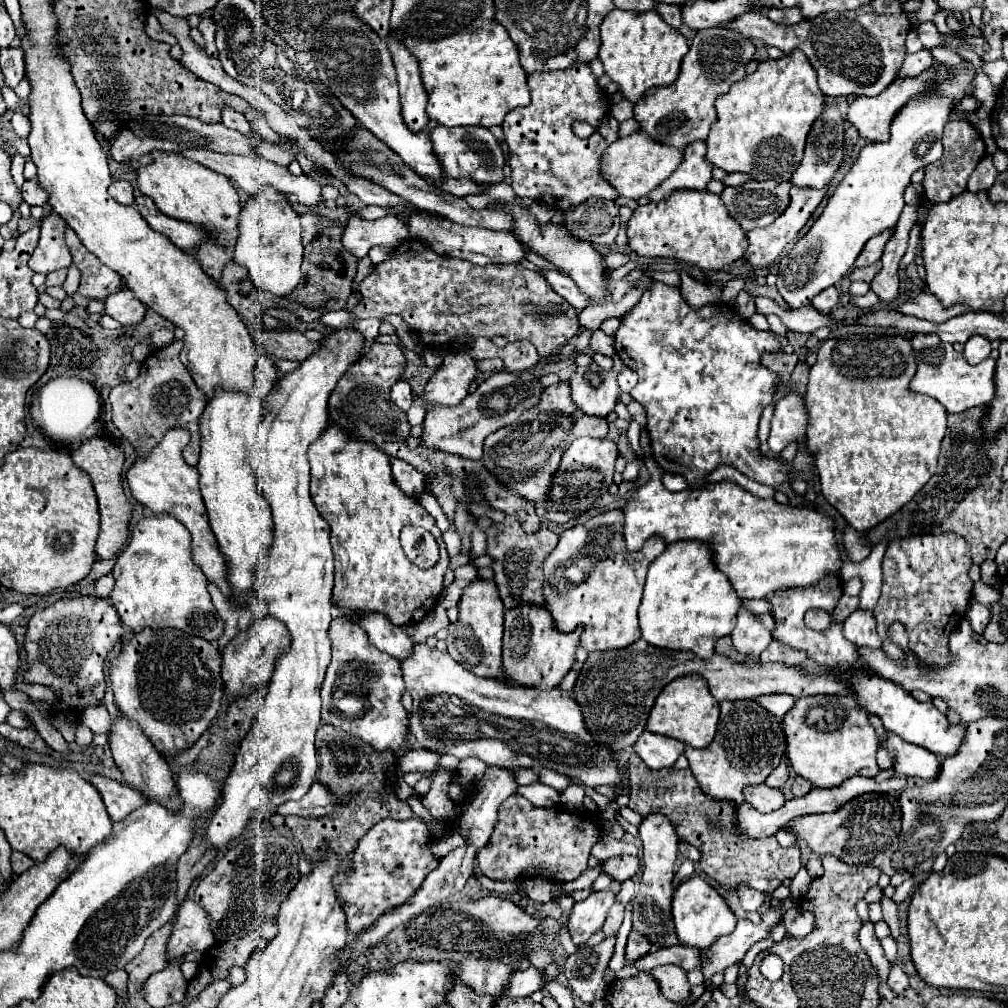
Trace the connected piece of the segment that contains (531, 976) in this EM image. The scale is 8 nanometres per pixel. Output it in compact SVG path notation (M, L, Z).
M530 965L528 969L516 971L512 975L512 979L510 979L504 995L510 995L510 997L528 997L534 991L544 989L544 985L546 985L544 973L540 969L536 969L534 965Z

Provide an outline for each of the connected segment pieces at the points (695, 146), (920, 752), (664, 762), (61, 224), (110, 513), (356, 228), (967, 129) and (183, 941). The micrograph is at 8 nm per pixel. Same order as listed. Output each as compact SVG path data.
M706 141L690 143L688 149L684 149L684 159L680 167L664 181L660 187L648 193L650 201L662 201L666 199L674 189L706 189L706 185L712 181L712 163L704 159L706 155Z
M890 735L884 745L894 757L896 773L906 777L920 777L926 781L936 779L936 775L940 773L938 757L930 751L924 751L924 747L916 747L914 743L908 743L898 735Z
M642 731L642 735L638 737L638 741L634 745L638 757L650 769L672 767L676 763L676 759L684 753L684 747L686 745L680 743L678 739L656 735L656 733L650 733L650 731Z
M50 213L42 219L40 225L40 243L34 251L34 255L30 257L30 269L36 273L50 273L56 269L66 269L72 263L72 255L66 247L64 241L64 231L66 231L66 221L56 215Z
M92 437L92 439L84 441L72 453L72 459L74 459L76 467L80 467L82 471L86 471L90 475L98 503L100 503L102 521L100 521L100 535L96 541L96 555L98 555L98 559L114 559L114 557L118 557L118 553L122 551L122 547L128 539L128 521L130 521L130 513L132 513L132 503L124 495L124 489L120 483L124 455L114 443L100 439L100 437Z
M350 217L350 225L342 235L342 245L354 257L364 257L374 245L392 245L396 247L400 241L408 239L408 227L396 217L382 217L376 221L364 221L358 217Z
M968 121L946 123L942 143L944 143L942 159L924 169L926 175L922 181L922 187L924 187L922 201L930 203L930 205L936 205L938 201L948 201L954 195L960 195L962 191L966 191L968 177L972 175L972 171L976 169L976 165L984 157L984 141L980 139L980 133L976 131L976 127L972 127L972 123L968 123Z
M186 899L178 909L172 937L168 941L168 959L180 959L188 951L208 951L212 947L212 927L208 913L196 903Z

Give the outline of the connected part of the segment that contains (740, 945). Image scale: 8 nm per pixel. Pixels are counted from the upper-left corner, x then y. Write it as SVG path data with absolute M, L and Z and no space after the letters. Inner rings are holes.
M772 907L762 915L760 925L752 925L748 919L740 919L736 929L730 935L724 935L712 943L712 947L704 949L704 967L702 973L710 983L714 973L724 971L726 967L744 959L746 951L760 939L768 937L768 929L782 919L782 913L774 911Z

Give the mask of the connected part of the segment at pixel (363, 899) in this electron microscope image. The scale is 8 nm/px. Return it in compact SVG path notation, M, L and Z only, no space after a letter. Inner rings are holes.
M414 815L408 821L398 821L398 819L384 819L376 823L360 841L358 847L354 849L354 873L352 875L338 875L336 877L336 891L340 891L344 899L344 909L348 917L348 941L356 939L356 935L364 933L374 921L384 915L388 909L400 907L406 903L418 887L422 887L426 875L438 867L438 857L430 851L430 839L432 831L426 827L426 821L418 815Z

